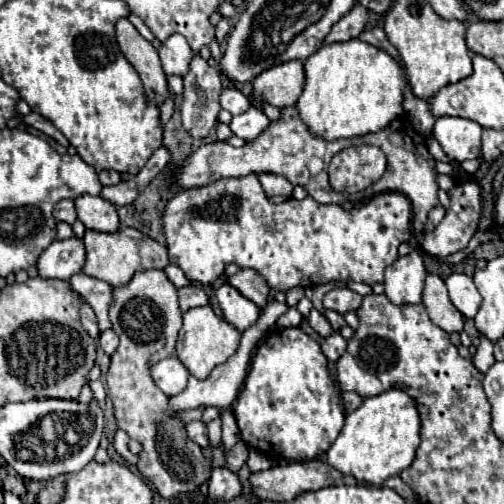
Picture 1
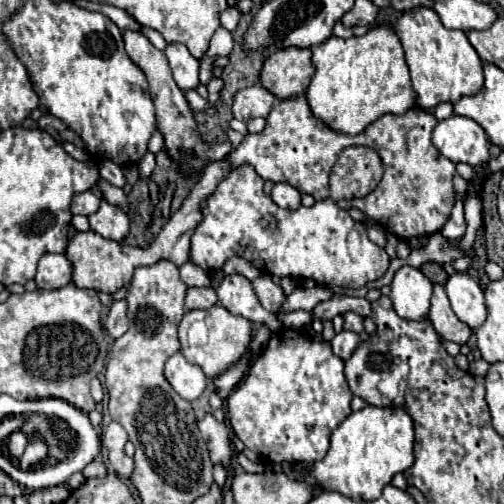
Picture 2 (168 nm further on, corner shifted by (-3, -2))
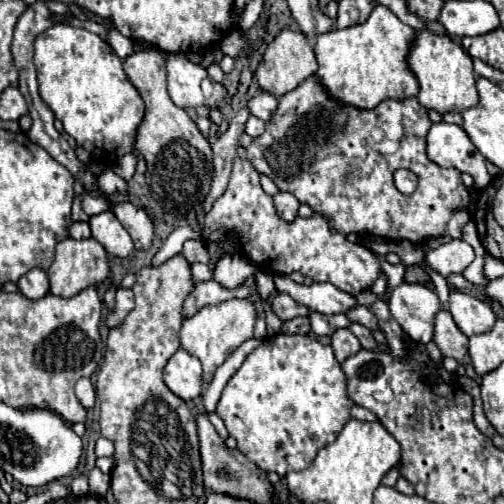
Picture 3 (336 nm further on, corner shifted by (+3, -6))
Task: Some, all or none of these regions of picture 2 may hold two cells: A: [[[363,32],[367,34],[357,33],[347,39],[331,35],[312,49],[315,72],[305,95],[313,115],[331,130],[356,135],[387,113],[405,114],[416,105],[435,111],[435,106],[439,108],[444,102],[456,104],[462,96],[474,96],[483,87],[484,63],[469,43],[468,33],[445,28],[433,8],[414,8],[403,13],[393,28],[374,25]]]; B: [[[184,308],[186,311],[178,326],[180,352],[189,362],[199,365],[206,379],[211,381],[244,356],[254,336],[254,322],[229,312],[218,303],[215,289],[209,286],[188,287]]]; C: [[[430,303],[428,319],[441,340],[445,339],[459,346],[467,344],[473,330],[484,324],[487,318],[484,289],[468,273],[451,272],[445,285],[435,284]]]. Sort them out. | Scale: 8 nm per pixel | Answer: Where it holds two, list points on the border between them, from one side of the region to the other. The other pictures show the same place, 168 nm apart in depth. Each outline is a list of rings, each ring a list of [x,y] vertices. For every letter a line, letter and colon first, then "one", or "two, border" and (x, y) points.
A: two, border (394, 27), (393, 30), (402, 46), (409, 78), (416, 96), (416, 104)
B: two, border (218, 303), (214, 303), (205, 309), (195, 308), (186, 311)
C: two, border (444, 285), (443, 287), (452, 311), (473, 329)

